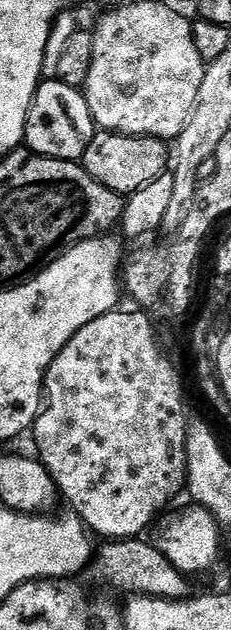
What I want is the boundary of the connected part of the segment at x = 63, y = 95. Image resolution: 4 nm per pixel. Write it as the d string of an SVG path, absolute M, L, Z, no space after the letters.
M42 80L25 120L24 144L34 153L60 161L80 162L95 132L93 116L81 89L58 80Z

